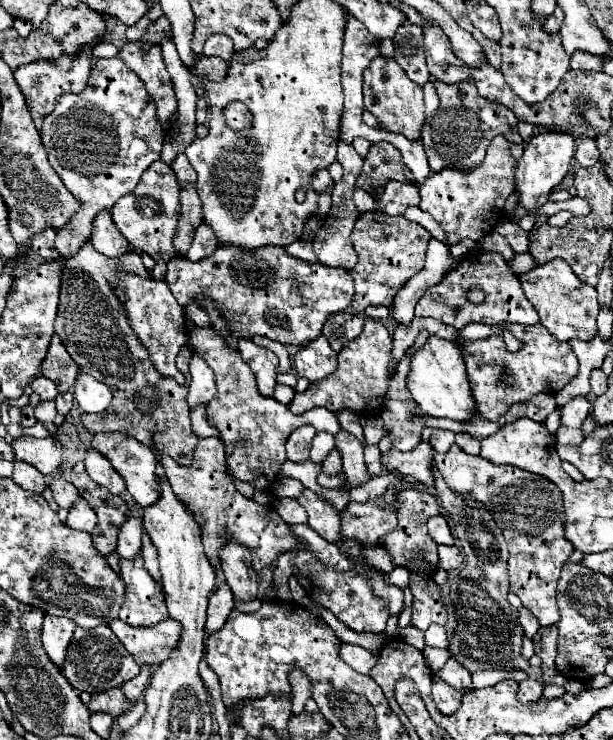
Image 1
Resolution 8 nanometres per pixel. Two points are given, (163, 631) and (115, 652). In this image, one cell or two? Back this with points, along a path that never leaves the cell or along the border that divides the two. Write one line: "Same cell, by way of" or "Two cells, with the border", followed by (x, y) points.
Two cells, with the border (108, 626), (116, 634), (118, 640), (126, 647), (127, 653), (134, 659), (134, 662), (141, 667)

